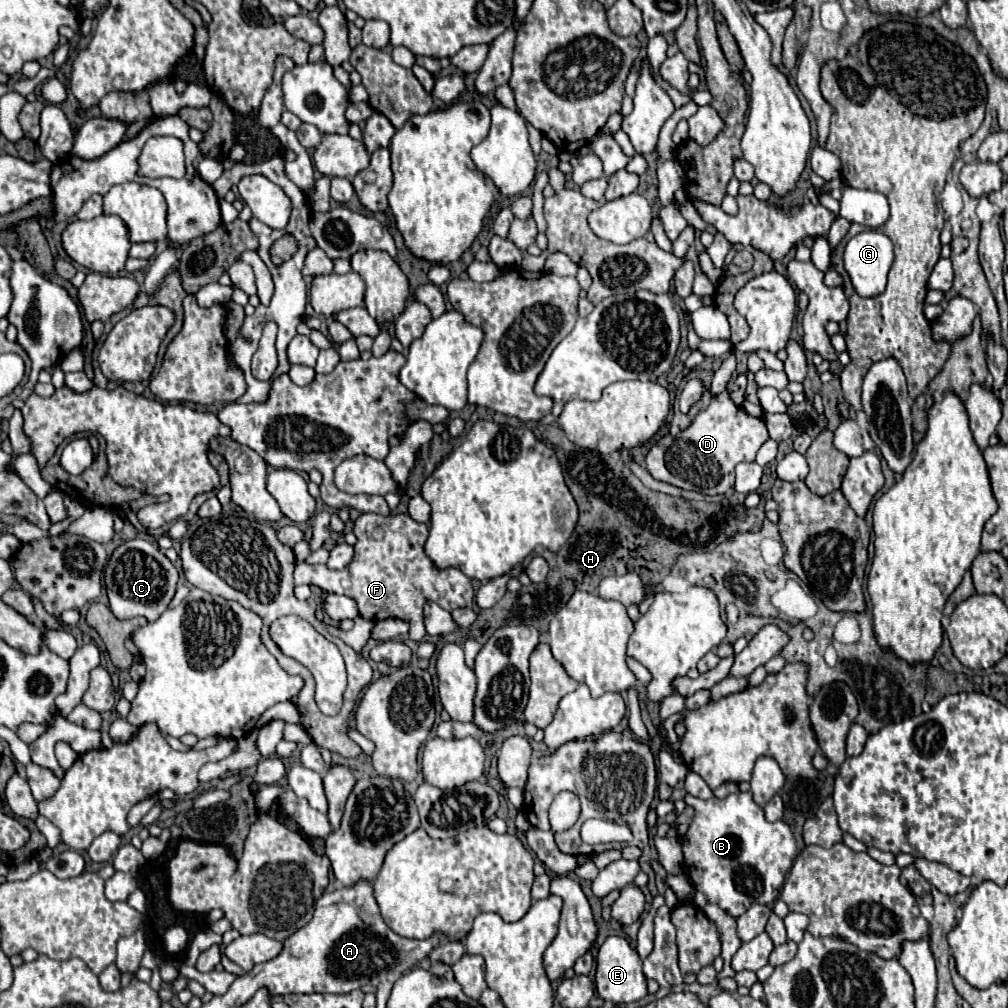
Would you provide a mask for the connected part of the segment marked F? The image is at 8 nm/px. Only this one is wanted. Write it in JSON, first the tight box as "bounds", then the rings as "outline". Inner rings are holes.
{"bounds":[294,514,474,642],"outline":[[[362,514],[354,524],[358,538],[354,560],[344,570],[328,570],[324,564],[296,564],[294,584],[314,584],[326,592],[344,594],[356,600],[360,616],[368,620],[400,618],[410,622],[409,638],[420,642],[424,634],[422,608],[428,600],[452,612],[462,606],[472,606],[474,590],[470,578],[458,568],[436,568],[424,552],[428,526],[412,520],[408,514]]]}

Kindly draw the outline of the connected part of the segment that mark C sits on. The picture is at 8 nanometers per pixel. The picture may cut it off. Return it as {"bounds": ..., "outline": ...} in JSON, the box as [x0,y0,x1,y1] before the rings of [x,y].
{"bounds":[104,538,178,622],"outline":[[[132,538],[132,540],[126,540],[124,544],[120,544],[108,558],[104,574],[106,574],[110,610],[120,620],[146,616],[150,622],[154,622],[168,608],[170,600],[174,598],[176,582],[178,582],[178,570],[160,552],[158,544],[140,540],[140,538]]]}

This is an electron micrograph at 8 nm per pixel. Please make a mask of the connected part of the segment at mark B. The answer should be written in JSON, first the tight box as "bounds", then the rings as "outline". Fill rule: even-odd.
{"bounds":[682,792,796,918],"outline":[[[736,792],[726,798],[712,796],[710,800],[686,796],[686,804],[694,806],[696,814],[686,836],[682,836],[682,850],[686,876],[696,890],[732,918],[742,916],[754,902],[772,906],[796,858],[790,826],[784,820],[768,822],[750,792]]]}

